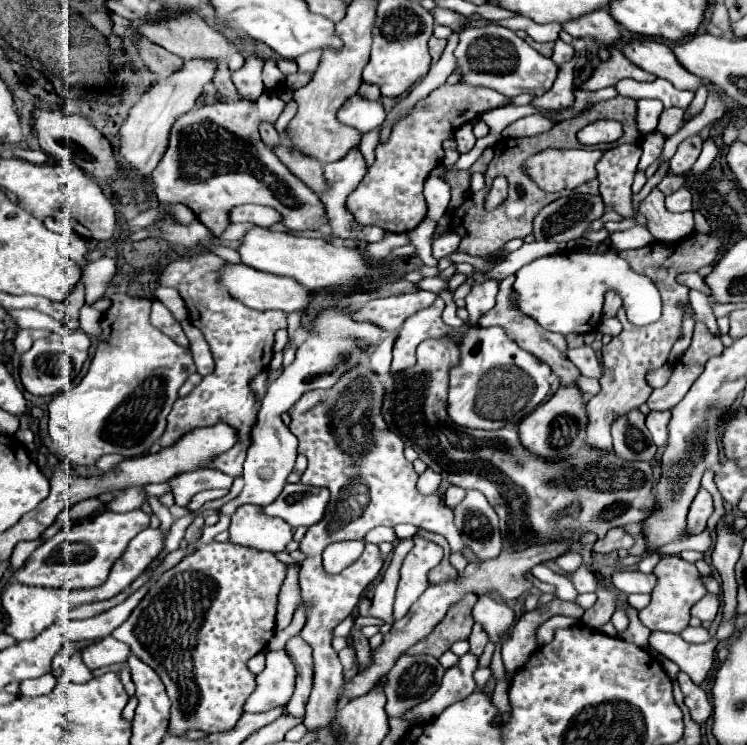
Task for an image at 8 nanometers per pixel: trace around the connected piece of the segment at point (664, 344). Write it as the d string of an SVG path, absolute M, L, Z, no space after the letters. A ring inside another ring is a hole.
M710 220L710 232L698 232L692 230L690 236L676 244L662 244L652 242L638 250L624 250L618 252L618 256L624 256L624 260L630 264L630 268L638 274L648 276L662 294L662 318L648 326L634 326L628 322L624 310L618 310L616 318L622 322L622 332L610 340L610 344L602 346L602 368L604 376L600 378L600 394L590 398L588 402L588 438L586 442L594 448L612 448L612 436L610 436L610 424L616 416L626 414L628 410L642 406L648 396L652 394L650 384L646 382L648 372L660 368L666 364L668 352L672 344L682 334L682 320L686 314L694 316L694 310L690 308L690 288L680 284L676 278L684 272L698 272L702 266L714 266L720 254L720 248L724 244L724 238L730 236L728 224L722 220Z

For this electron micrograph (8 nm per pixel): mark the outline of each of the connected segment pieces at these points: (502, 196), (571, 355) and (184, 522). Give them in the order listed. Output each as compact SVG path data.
M496 178L494 184L492 184L492 190L488 192L488 200L486 200L486 206L488 208L496 208L498 204L502 204L506 200L506 180L504 178Z
M580 346L580 348L570 348L568 350L568 360L580 370L582 376L592 376L600 378L602 368L598 364L598 358L590 346Z
M192 513L188 516L177 519L173 523L169 535L165 540L166 556L180 547L180 543L184 538L185 532L188 526L192 524L194 518L195 514Z

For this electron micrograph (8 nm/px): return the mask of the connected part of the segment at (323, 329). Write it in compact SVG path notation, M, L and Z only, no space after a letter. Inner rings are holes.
M330 306L324 308L312 322L312 330L308 338L298 346L296 360L282 368L282 374L268 386L268 392L262 400L258 422L252 428L252 446L248 448L248 456L244 462L244 490L238 498L230 500L220 508L221 514L233 515L240 504L270 504L274 498L278 498L278 492L282 492L288 474L294 468L296 460L296 446L298 440L292 436L288 426L282 422L282 414L288 412L300 396L304 396L310 390L318 388L332 388L336 380L340 380L342 372L348 372L356 368L360 362L360 356L368 350L380 344L380 340L386 336L382 328L374 328L374 324L356 324L352 320L352 308L346 306Z

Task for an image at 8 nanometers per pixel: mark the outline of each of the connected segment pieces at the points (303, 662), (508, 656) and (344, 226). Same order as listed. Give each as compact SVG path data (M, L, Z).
M294 636L286 644L286 652L296 666L296 688L286 704L286 710L292 716L304 716L304 706L312 690L312 648L302 642L300 636Z
M554 600L546 606L538 604L538 608L532 612L524 612L513 625L510 637L501 647L501 656L507 672L515 672L526 664L538 648L536 628L556 614L572 616L576 622L582 622L584 610L574 602Z
M352 150L350 154L346 154L342 160L326 164L324 168L324 180L326 180L326 192L320 194L320 200L324 204L326 216L328 216L328 226L332 230L332 234L340 240L358 240L358 242L378 242L384 236L384 230L378 226L360 226L356 224L352 212L348 212L346 208L346 198L356 190L356 186L360 184L360 180L366 174L366 164L364 158L360 154L360 150Z

